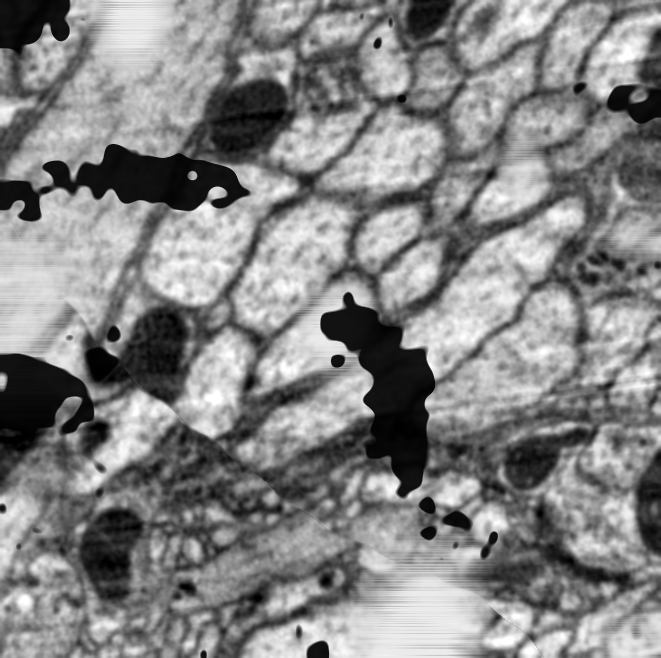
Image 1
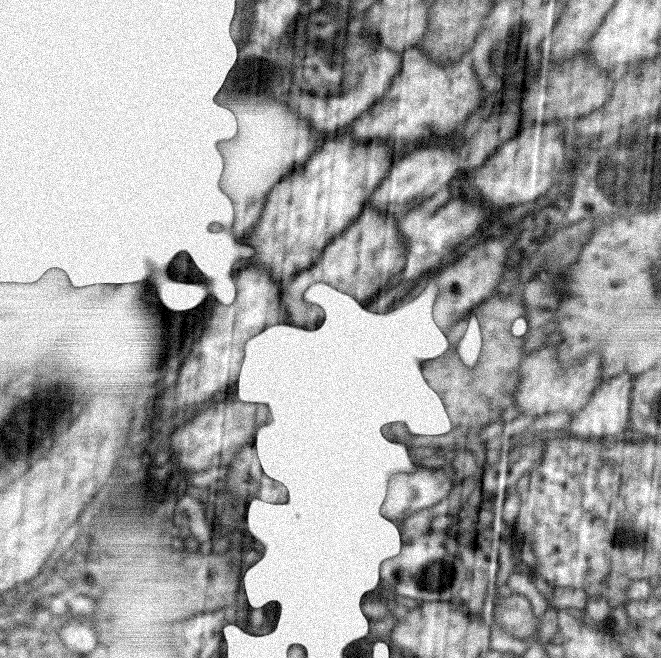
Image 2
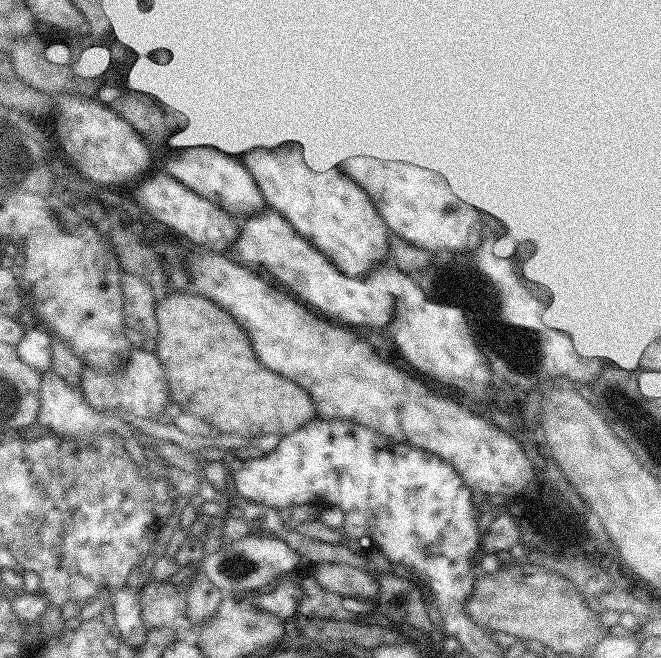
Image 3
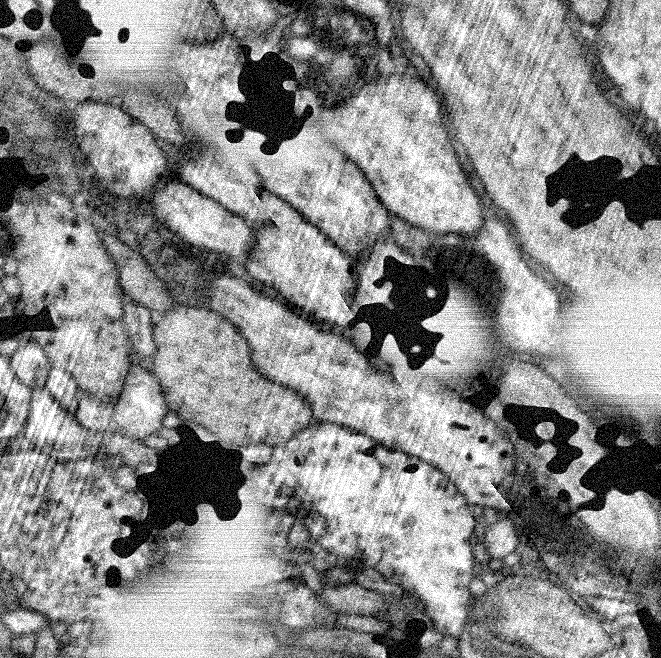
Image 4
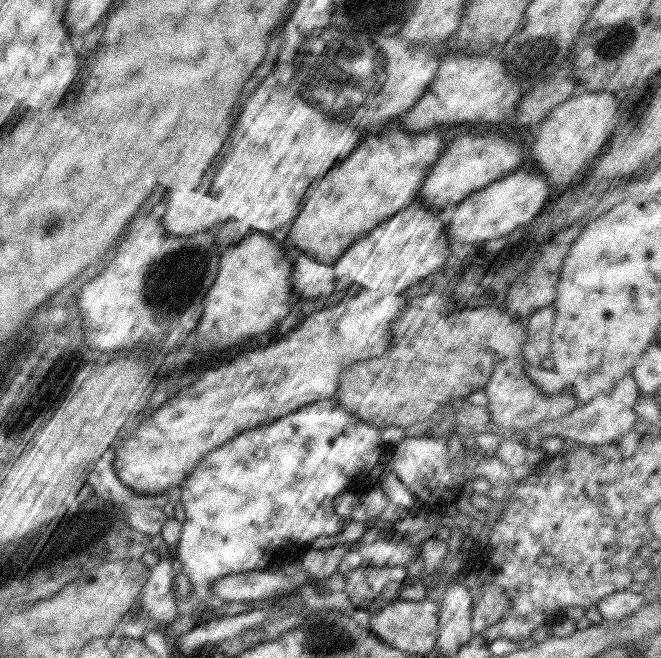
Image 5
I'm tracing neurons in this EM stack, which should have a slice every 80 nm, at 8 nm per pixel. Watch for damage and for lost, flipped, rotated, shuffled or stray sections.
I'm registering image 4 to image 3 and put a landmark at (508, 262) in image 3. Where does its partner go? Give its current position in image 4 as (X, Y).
(517, 252)

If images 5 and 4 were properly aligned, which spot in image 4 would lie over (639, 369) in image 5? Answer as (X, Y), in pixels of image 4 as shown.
(47, 374)

